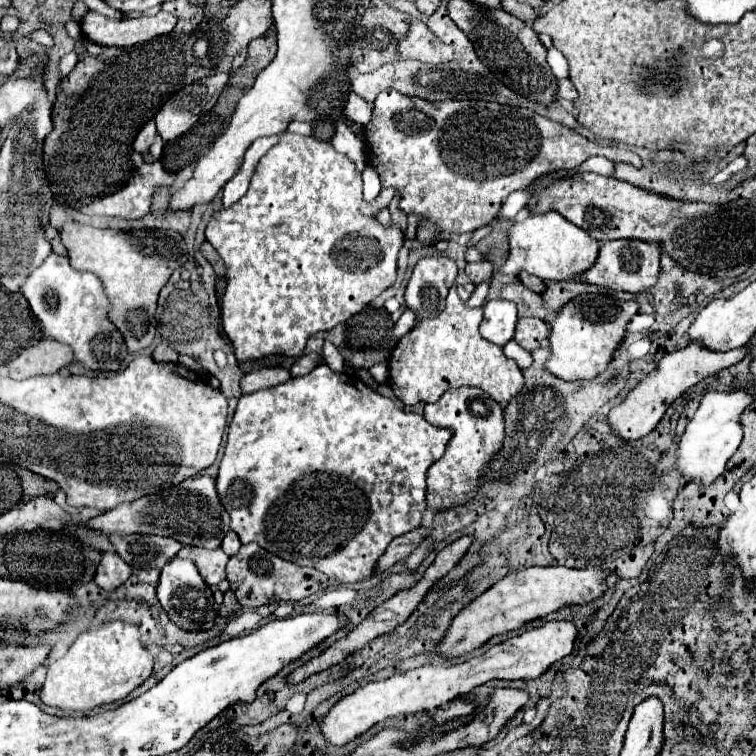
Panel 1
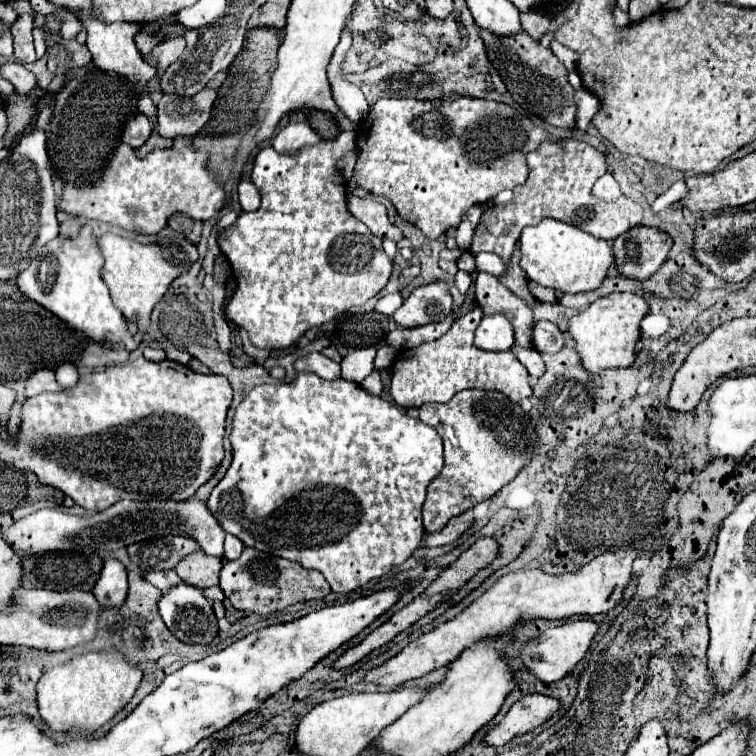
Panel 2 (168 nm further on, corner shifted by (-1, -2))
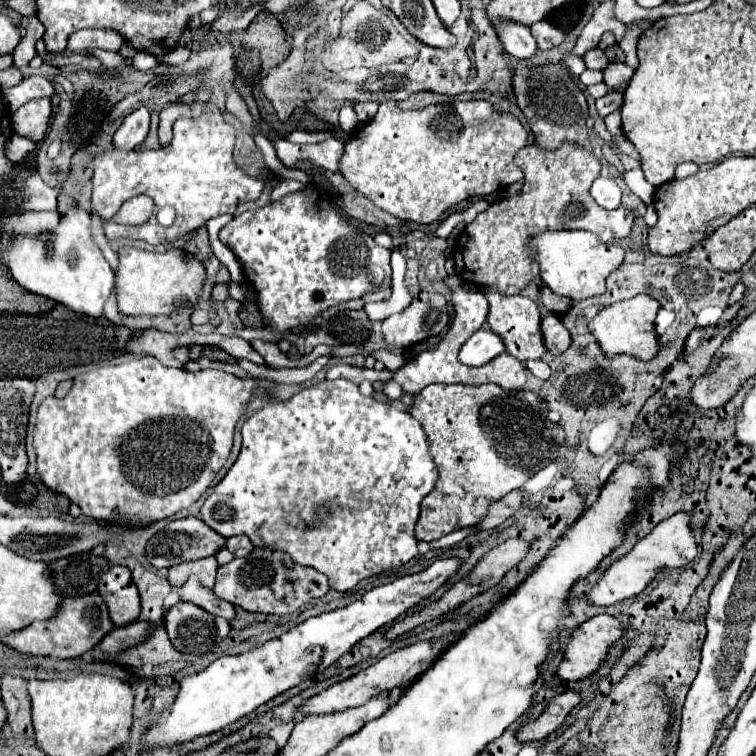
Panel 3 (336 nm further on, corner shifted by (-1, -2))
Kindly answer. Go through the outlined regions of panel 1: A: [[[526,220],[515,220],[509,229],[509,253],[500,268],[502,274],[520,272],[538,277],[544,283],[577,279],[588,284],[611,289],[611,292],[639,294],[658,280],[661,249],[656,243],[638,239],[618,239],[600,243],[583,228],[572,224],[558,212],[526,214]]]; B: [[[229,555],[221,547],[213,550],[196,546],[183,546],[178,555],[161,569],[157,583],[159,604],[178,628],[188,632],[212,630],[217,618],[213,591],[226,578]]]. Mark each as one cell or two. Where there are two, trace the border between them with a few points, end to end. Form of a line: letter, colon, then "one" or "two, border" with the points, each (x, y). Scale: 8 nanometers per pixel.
A: two, border (601, 243), (595, 262), (577, 278)
B: two, border (177, 555), (189, 559), (199, 575), (213, 588)

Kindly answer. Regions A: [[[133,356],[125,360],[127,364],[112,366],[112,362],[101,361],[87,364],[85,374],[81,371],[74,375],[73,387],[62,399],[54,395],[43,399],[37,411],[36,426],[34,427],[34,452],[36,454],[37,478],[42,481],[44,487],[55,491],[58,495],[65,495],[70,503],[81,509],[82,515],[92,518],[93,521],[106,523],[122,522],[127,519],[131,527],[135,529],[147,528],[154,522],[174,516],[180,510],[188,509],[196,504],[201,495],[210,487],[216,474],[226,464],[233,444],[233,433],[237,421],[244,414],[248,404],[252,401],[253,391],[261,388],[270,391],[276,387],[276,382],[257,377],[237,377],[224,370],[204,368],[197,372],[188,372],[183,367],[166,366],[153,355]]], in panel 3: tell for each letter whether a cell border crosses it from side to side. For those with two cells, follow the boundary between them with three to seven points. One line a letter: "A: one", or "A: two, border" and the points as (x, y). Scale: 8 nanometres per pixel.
A: one

